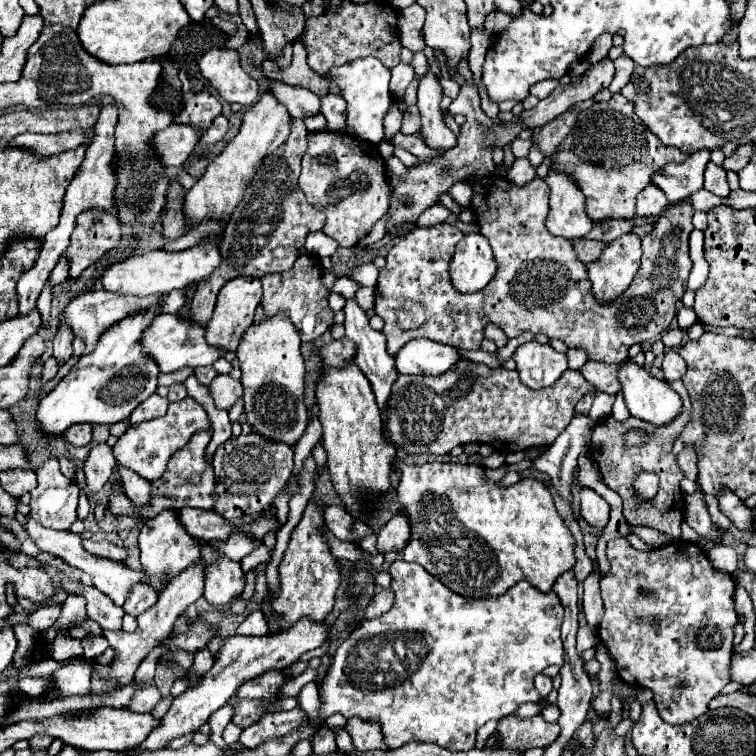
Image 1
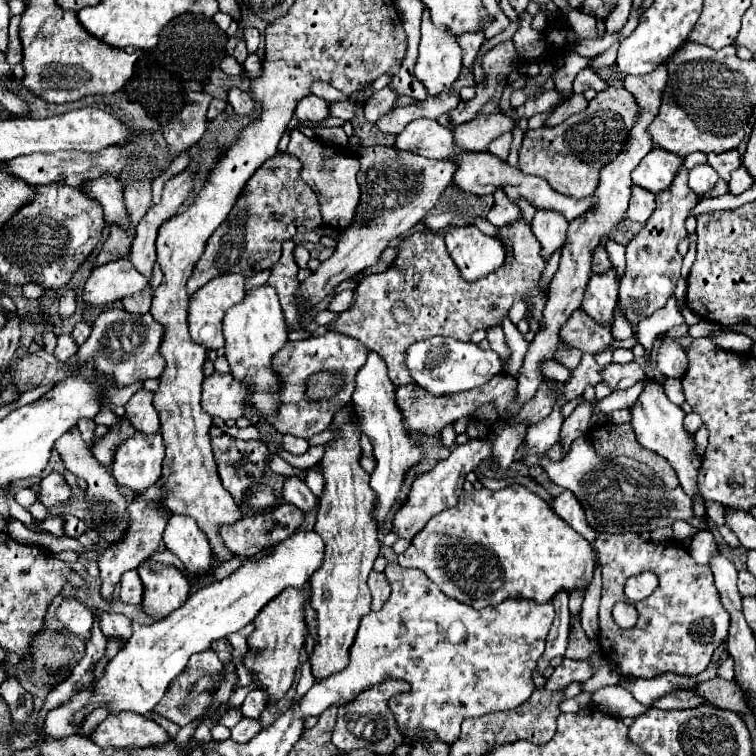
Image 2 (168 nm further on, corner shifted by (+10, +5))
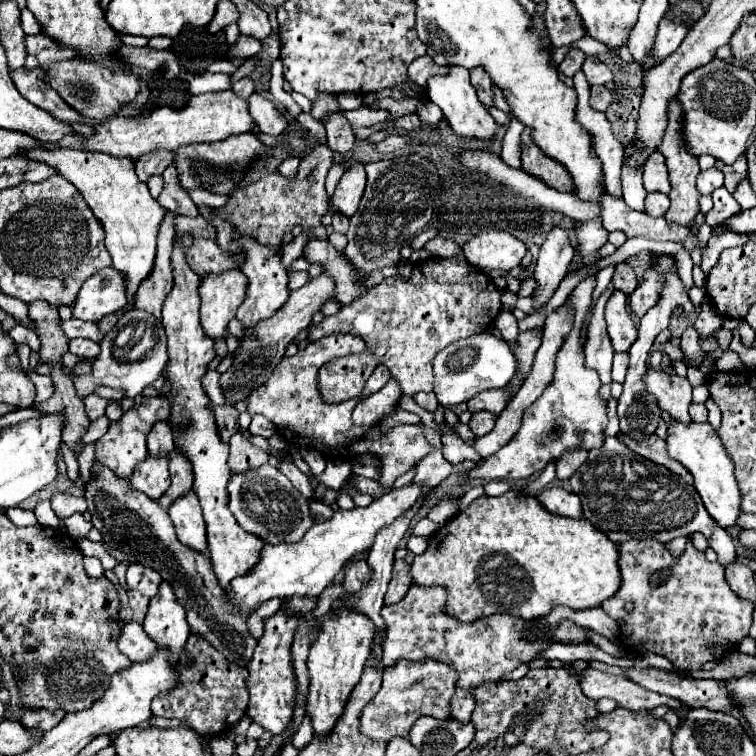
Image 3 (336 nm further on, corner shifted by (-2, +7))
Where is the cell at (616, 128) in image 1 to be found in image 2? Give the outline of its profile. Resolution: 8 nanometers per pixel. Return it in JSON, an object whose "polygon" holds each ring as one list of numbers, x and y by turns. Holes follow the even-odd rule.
{"polygon":[[610,85,600,91,580,115,568,117,562,125,528,129,520,147,518,167,528,175,538,175,548,181,554,191,582,199,596,191,600,169,622,151,628,131,636,121,636,101,624,87]]}

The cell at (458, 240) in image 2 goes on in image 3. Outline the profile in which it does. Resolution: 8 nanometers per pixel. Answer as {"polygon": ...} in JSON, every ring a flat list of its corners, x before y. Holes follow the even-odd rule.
{"polygon":[[498,229,474,235,462,249,466,259,480,271,510,271,512,267,520,265,522,257,526,255,526,245,520,239,516,239,508,231]]}

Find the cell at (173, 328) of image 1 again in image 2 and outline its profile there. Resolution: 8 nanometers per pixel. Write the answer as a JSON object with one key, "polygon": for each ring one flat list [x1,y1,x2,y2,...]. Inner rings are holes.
{"polygon":[[124,309,102,311,92,325,90,339,84,345,80,345,78,363,84,365,92,359,94,367,102,375,112,377,114,383,118,383,118,385,130,385,136,381,146,381,150,377,158,379,160,373,164,371,164,359,158,353,158,347,162,341,162,331,164,331,164,327,150,313,134,315]]}

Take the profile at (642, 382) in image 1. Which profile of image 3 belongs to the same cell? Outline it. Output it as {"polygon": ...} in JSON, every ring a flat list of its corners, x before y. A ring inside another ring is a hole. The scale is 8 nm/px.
{"polygon":[[670,419,668,423,668,437,666,437,668,455,682,463,694,477,694,487,702,497,702,503,710,517,724,529,736,525,736,517,740,515,740,491,734,479,734,463,728,457,726,447,722,445,718,433,712,429,710,423,682,423,678,419]]}

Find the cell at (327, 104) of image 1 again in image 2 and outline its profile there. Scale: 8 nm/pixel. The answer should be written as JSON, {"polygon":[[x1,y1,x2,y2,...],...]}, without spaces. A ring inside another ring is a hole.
{"polygon":[[352,101,332,103,332,105,330,105,330,115,332,115,332,117,342,117,342,119,350,121,350,119,356,115,356,109,358,109,358,103,352,103]]}

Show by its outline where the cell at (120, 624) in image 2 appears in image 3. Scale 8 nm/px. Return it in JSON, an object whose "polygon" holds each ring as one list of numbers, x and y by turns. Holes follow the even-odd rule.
{"polygon":[[128,621,118,637,118,649,132,661,144,661,144,657,156,649,156,643,146,635,140,623]]}

